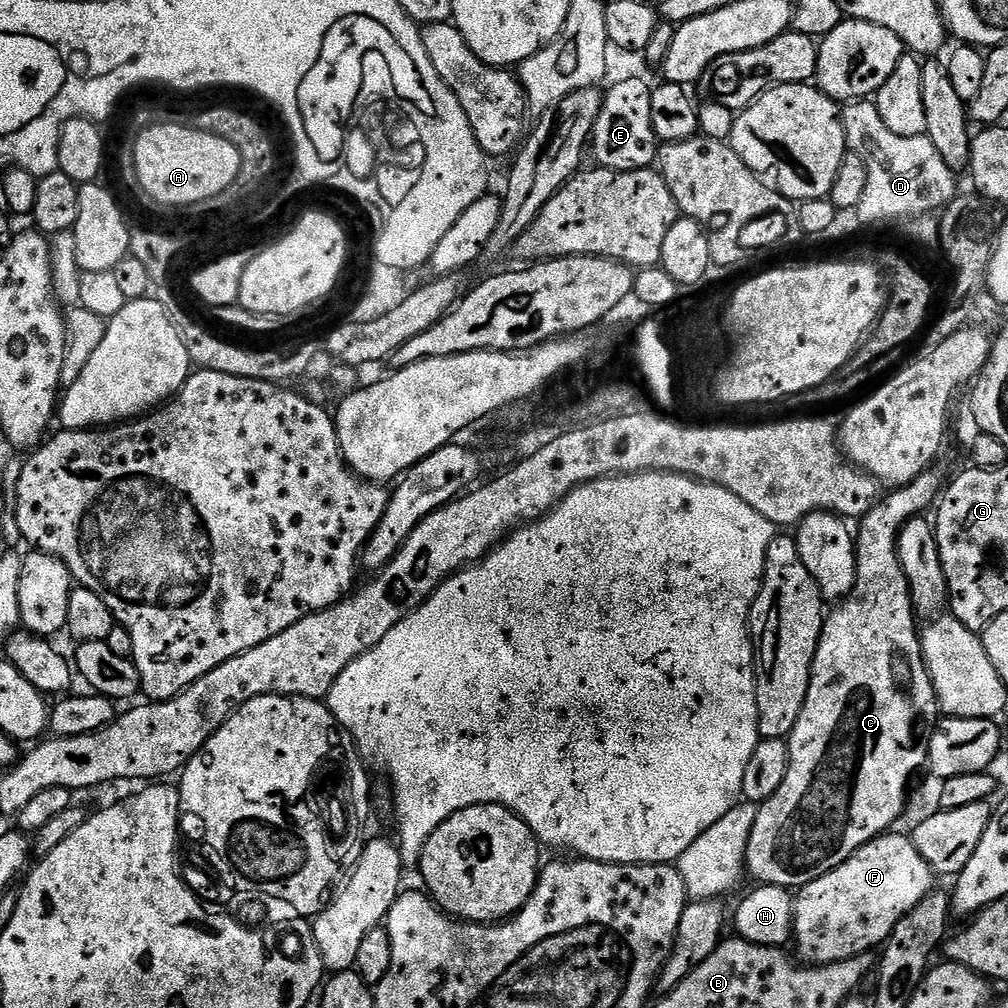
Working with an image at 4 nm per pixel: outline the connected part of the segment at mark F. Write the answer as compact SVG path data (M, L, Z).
M896 830L882 836L876 836L866 846L862 846L842 866L822 874L814 882L805 884L795 893L792 905L792 940L800 951L799 959L809 965L837 964L855 956L871 953L871 948L879 949L887 944L894 926L902 922L902 918L926 894L934 891L934 873L932 867L918 854L911 839L907 835L899 836Z

